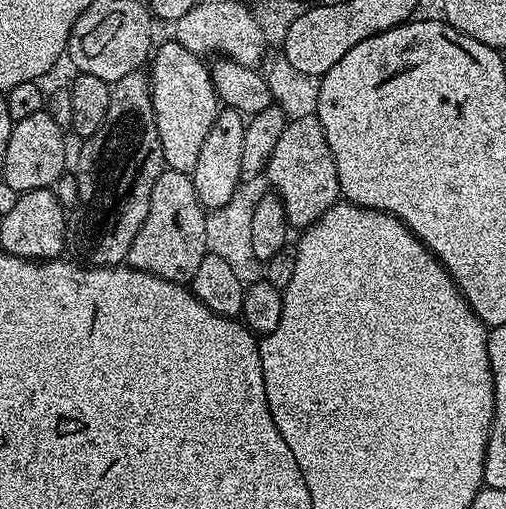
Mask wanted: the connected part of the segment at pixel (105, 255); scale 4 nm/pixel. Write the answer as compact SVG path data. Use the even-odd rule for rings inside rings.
M131 72L112 83L109 91L111 101L99 132L80 143L75 167L79 200L67 218L68 249L90 266L120 266L125 262L130 244L143 228L143 220L147 220L151 188L166 169L148 73Z

